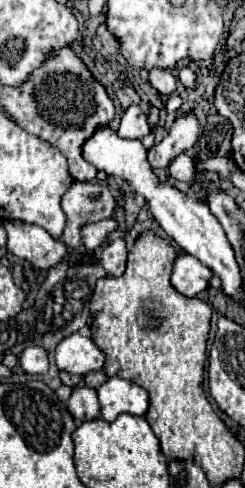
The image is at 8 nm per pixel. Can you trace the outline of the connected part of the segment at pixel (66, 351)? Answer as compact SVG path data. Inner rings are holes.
M74 332L74 336L66 336L56 346L56 366L70 374L88 374L104 368L104 352L94 344L92 338Z

